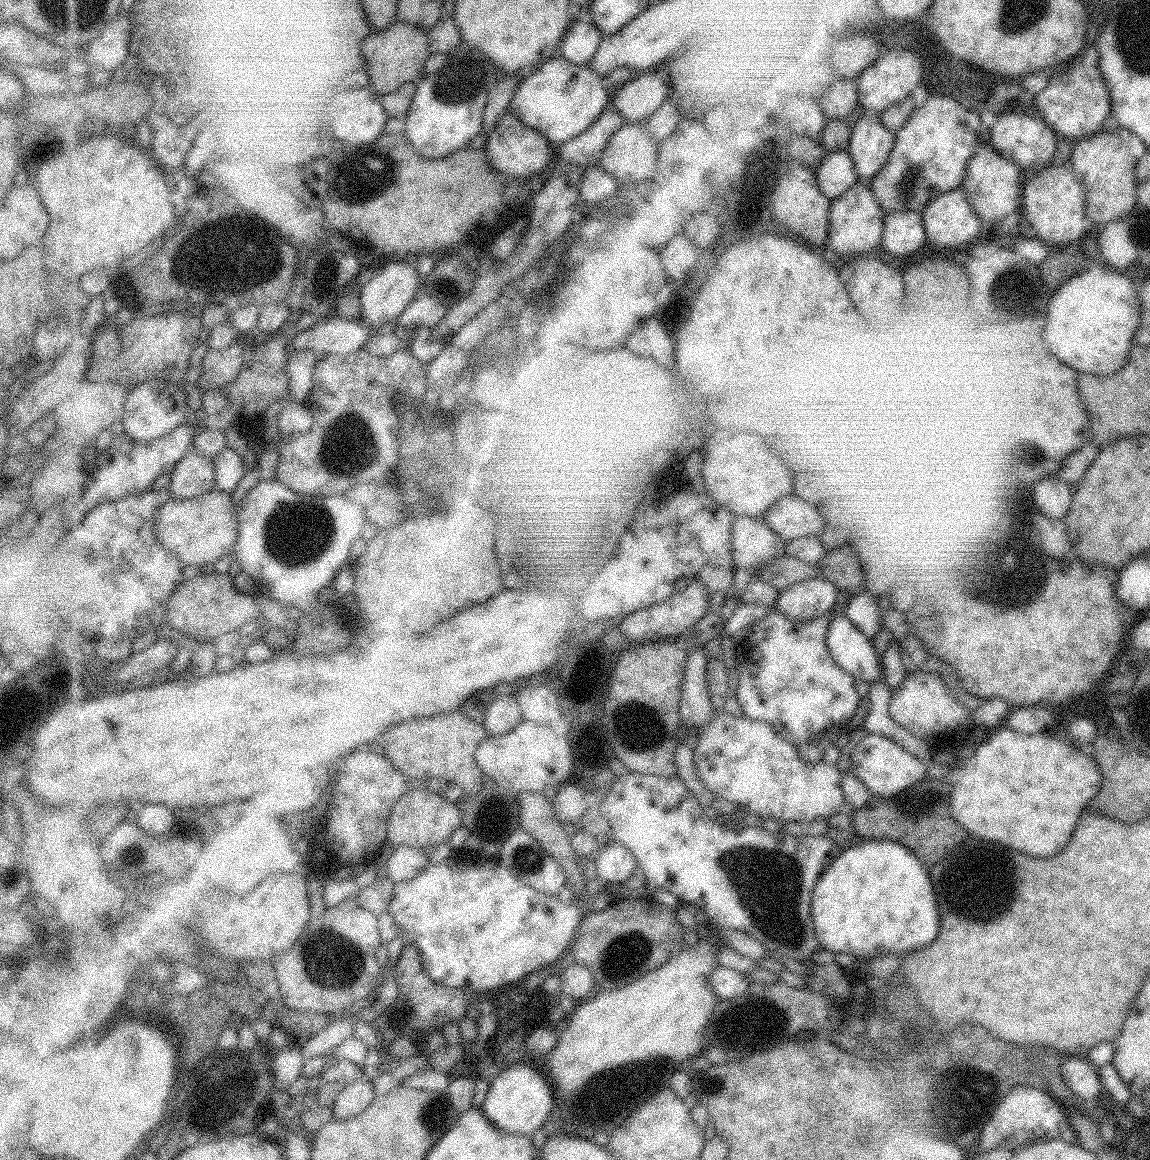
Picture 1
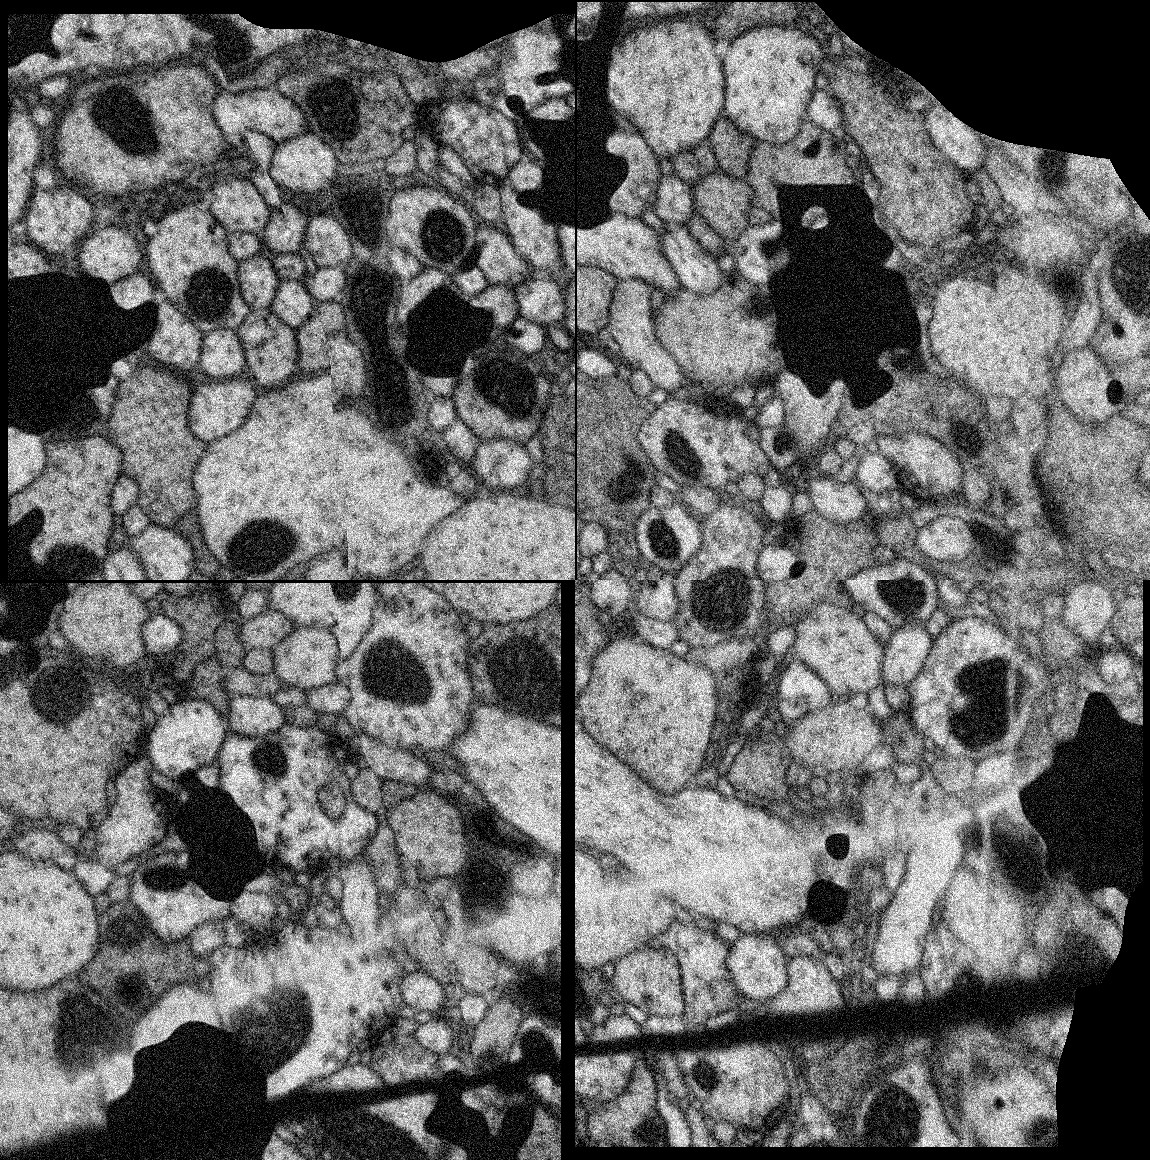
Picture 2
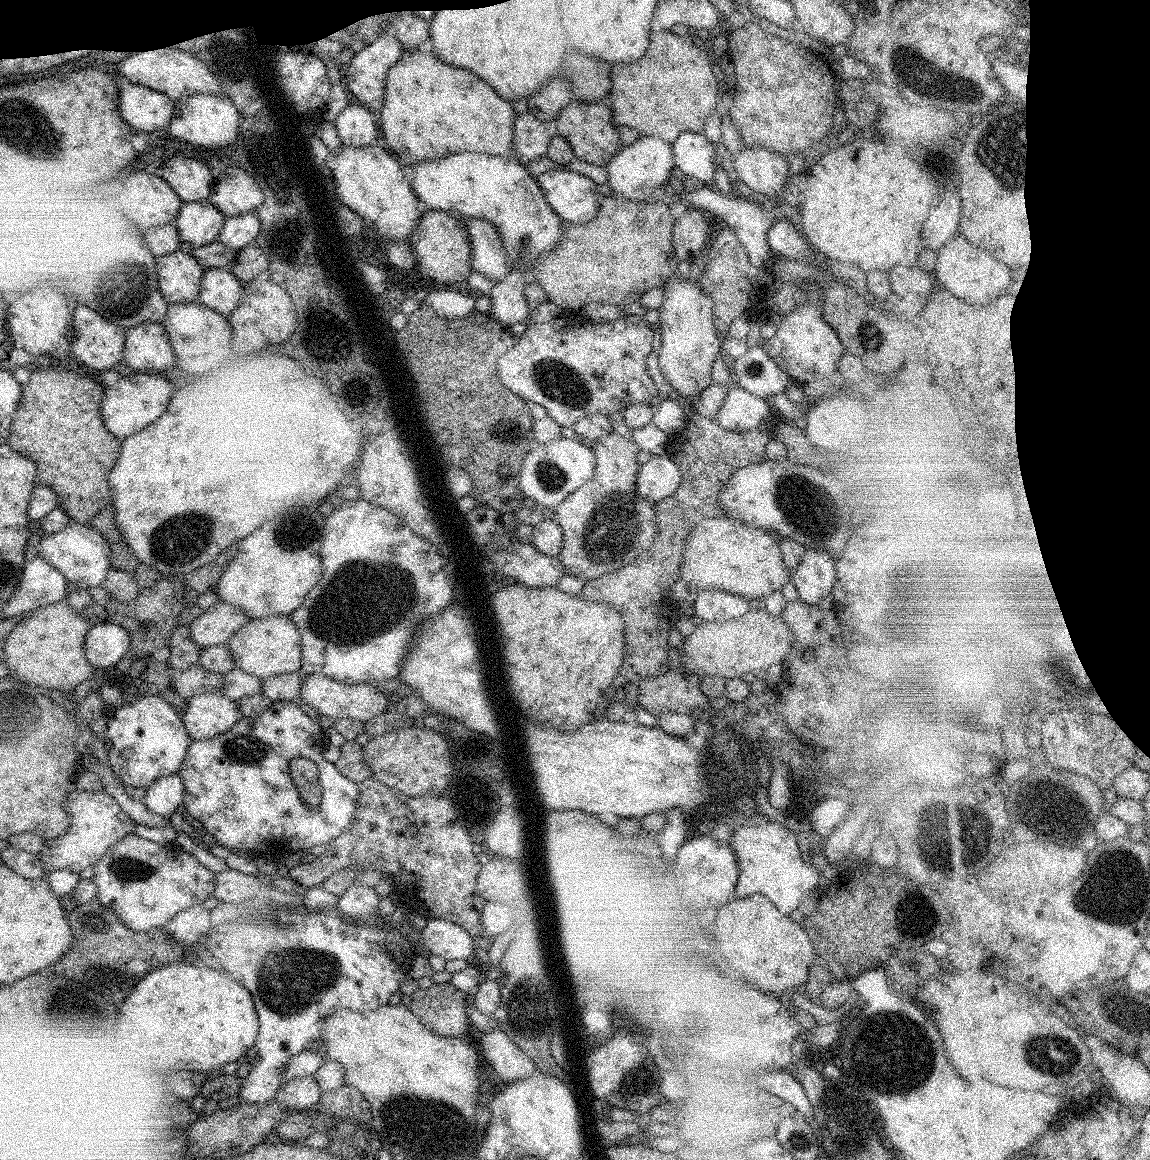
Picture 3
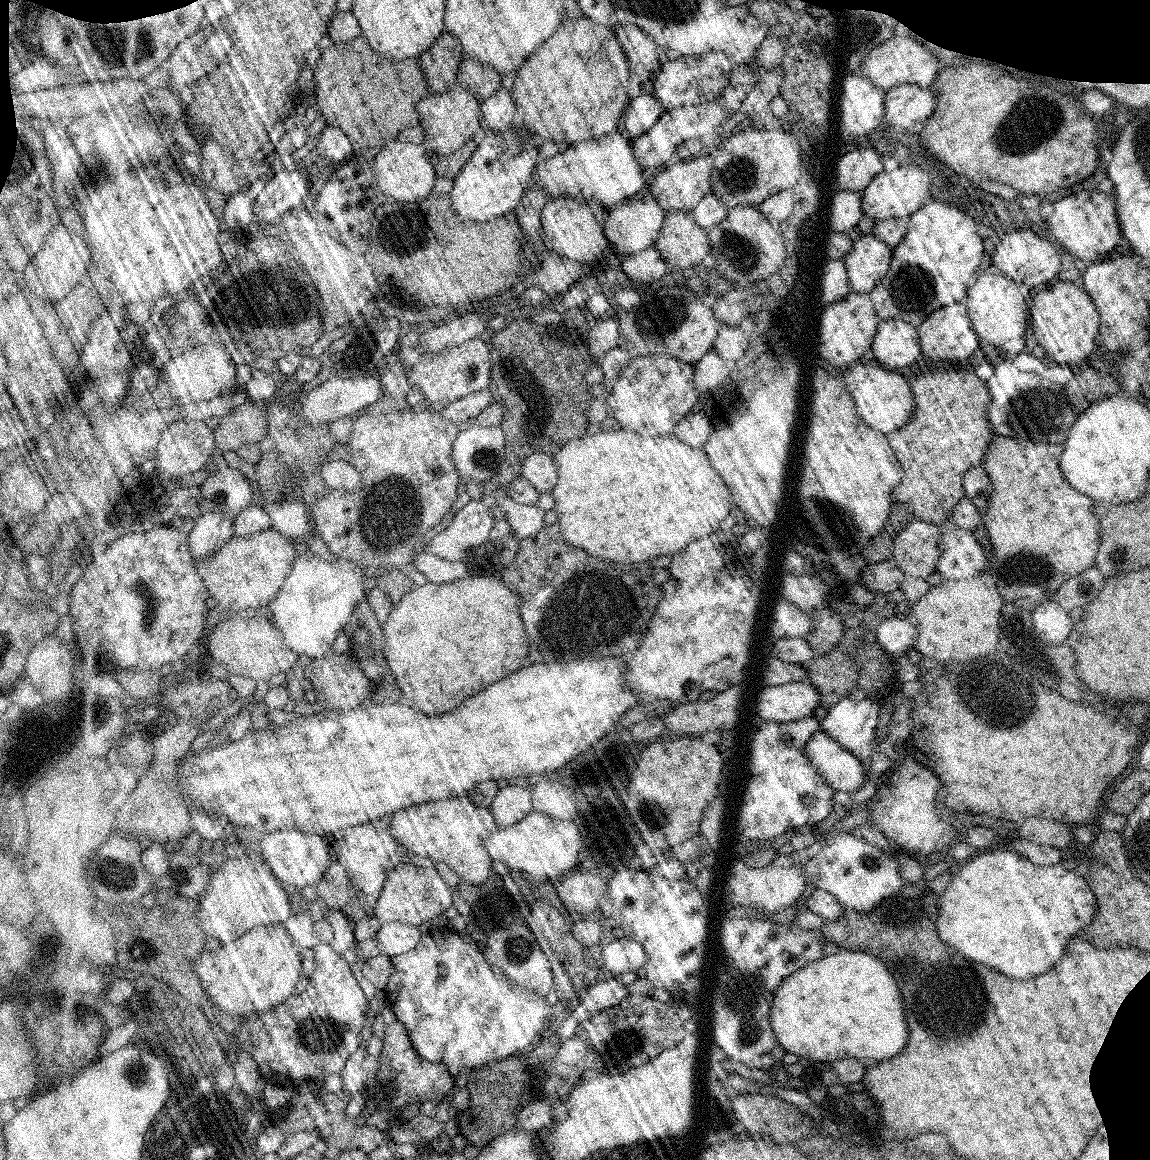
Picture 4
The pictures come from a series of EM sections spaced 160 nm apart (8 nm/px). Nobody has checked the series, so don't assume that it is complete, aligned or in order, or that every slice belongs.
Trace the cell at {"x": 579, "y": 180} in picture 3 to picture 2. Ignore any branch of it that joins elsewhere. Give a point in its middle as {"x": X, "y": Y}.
{"x": 699, "y": 273}

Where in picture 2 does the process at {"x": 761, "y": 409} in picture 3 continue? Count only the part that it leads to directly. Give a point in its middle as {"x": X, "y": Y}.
{"x": 841, "y": 504}

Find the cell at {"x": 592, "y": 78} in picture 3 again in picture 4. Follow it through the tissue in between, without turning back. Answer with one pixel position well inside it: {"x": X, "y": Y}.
{"x": 441, "y": 64}

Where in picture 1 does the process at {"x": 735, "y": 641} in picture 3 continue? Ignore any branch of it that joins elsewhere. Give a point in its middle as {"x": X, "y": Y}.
{"x": 207, "y": 607}

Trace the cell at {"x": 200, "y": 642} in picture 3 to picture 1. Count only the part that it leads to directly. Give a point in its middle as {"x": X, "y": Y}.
{"x": 792, "y": 517}

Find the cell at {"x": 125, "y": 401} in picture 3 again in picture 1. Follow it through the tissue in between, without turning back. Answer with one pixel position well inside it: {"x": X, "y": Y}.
{"x": 877, "y": 292}

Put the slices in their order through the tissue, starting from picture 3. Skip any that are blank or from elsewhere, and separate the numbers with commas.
3, 2, 4, 1

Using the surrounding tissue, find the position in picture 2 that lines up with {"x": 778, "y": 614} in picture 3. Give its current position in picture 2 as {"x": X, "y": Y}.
{"x": 861, "y": 708}

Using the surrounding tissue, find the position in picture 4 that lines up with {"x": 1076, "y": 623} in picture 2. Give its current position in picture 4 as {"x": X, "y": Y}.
{"x": 36, "y": 522}

